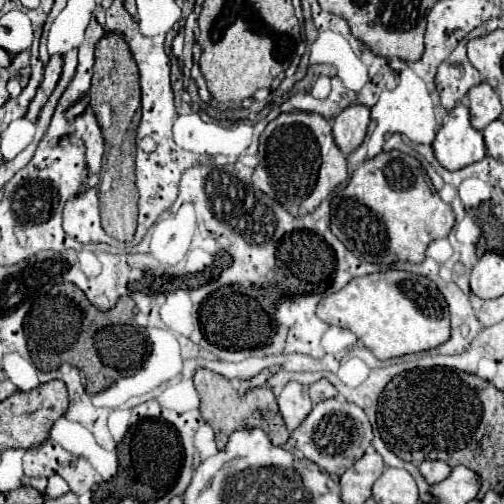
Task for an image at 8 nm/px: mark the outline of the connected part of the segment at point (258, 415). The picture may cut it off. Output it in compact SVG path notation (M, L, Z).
M198 369L196 375L194 375L194 385L196 385L196 391L200 393L200 411L202 411L202 417L206 419L206 423L214 429L216 433L216 445L218 449L224 449L224 445L228 443L228 437L232 431L238 431L238 429L264 429L268 433L268 437L272 439L274 445L284 445L290 437L284 421L282 421L282 415L278 411L278 405L276 405L276 397L272 393L272 389L268 387L258 387L246 395L238 395L236 391L236 385L218 375L218 373L212 373L208 369Z

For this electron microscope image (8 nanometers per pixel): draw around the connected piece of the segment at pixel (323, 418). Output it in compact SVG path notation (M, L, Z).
M326 399L314 405L304 423L292 433L296 437L296 447L302 455L314 461L320 469L330 475L342 475L348 467L352 467L372 443L372 427L366 413L348 401L342 399Z

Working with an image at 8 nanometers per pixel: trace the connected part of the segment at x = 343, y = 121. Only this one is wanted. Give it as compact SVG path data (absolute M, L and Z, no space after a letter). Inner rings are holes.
M350 105L332 121L334 143L344 155L350 155L362 145L368 121L370 121L370 109L364 105Z

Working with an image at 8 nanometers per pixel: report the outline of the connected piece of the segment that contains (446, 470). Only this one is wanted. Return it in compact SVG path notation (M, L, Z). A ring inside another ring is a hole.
M422 461L418 469L420 469L422 477L424 477L430 485L444 481L444 479L450 475L450 471L452 471L452 467L446 465L444 461Z

